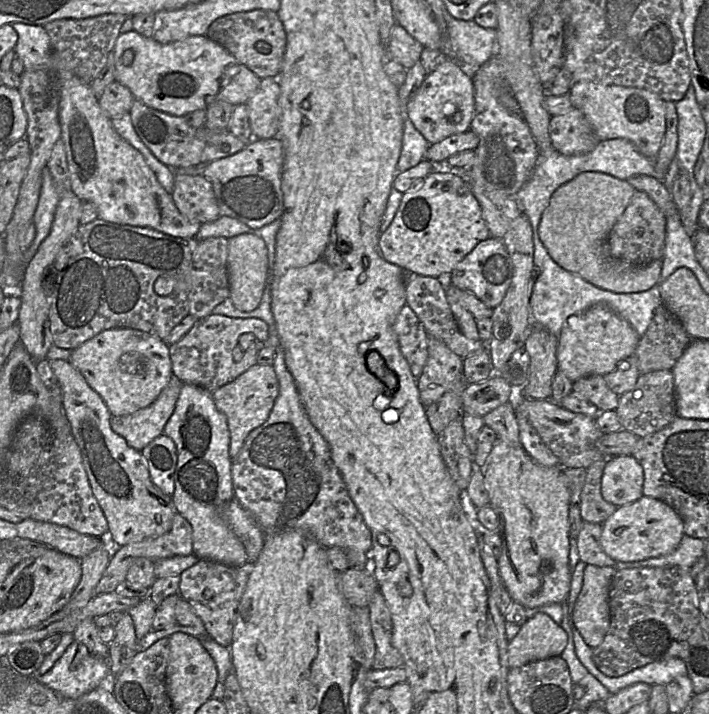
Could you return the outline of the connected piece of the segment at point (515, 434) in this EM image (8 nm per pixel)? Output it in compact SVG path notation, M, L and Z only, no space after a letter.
M512 401L502 404L483 416L484 423L491 427L499 439L511 446L521 446L519 425Z

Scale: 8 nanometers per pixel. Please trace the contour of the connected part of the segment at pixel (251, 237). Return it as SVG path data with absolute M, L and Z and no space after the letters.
M249 232L228 239L228 275L233 305L240 311L255 310L268 283L268 255L263 239L256 232Z

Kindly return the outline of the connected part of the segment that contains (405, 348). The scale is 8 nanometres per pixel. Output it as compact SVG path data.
M404 305L400 310L393 330L412 374L419 378L428 357L428 334L409 305Z

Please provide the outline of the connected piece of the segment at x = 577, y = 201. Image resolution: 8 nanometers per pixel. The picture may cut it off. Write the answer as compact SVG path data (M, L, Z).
M600 172L579 174L560 186L551 196L539 224L539 237L551 258L563 269L577 275L592 285L614 293L644 292L655 285L661 276L662 259L646 265L633 265L613 259L607 248L609 234L624 212L636 189L627 181Z

